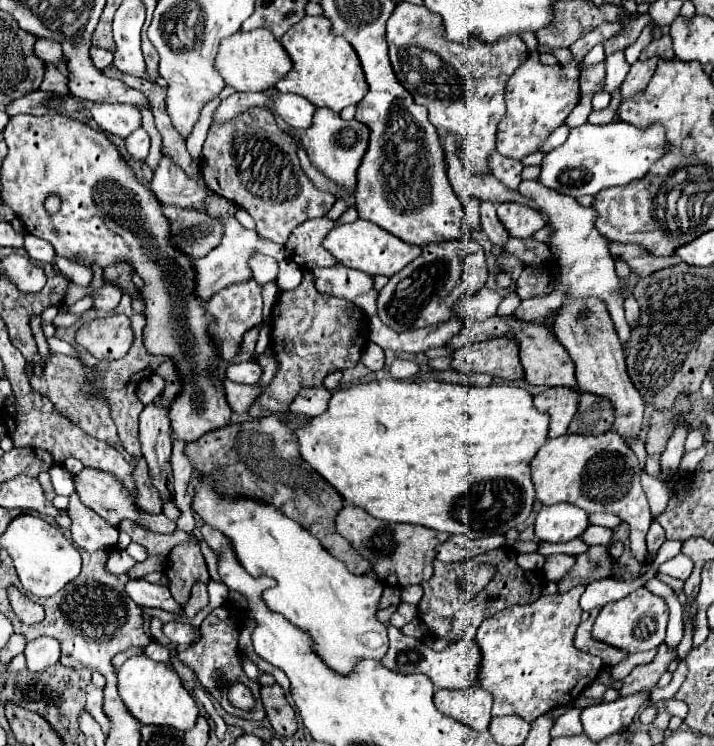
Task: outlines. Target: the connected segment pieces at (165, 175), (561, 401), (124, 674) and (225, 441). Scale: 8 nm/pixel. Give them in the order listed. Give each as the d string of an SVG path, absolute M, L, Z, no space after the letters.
M161 158L151 180L151 190L161 200L161 204L175 204L181 208L203 210L203 198L207 196L205 188L199 182L193 182L179 166L175 166L169 158Z
M549 386L541 394L535 396L535 408L541 412L549 412L551 426L549 438L561 436L567 432L569 422L577 414L577 400L581 392L567 386Z
M133 656L119 670L119 694L127 704L129 712L141 724L173 726L177 730L189 730L199 718L199 704L193 694L183 686L181 678L173 668L163 662L155 662L149 656Z
M285 412L251 422L229 424L211 430L195 442L189 442L185 454L195 464L197 474L209 474L217 478L221 492L237 496L241 494L247 498L255 496L257 500L273 504L285 516L293 518L313 536L317 536L331 556L347 564L349 572L367 574L373 570L373 566L369 566L369 560L361 558L361 554L357 554L357 550L353 550L353 546L349 546L349 542L345 542L345 538L341 538L341 534L337 534L335 530L335 514L345 506L345 500L341 498L341 494L337 494L337 490L333 490L333 486L329 486L329 482L325 482L325 478L321 478L303 458L299 458L301 454L297 448L295 426L305 426L305 422L309 420L311 418L307 416Z

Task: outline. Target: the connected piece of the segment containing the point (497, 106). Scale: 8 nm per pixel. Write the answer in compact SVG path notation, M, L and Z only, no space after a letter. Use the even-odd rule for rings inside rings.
M397 4L395 12L387 20L387 44L389 44L389 58L391 66L395 70L397 80L401 86L409 90L409 94L415 98L417 104L425 106L429 112L429 122L437 128L439 136L453 134L457 142L457 158L461 158L463 166L471 166L473 174L477 176L489 176L489 154L495 152L495 132L499 120L505 116L505 82L509 76L525 62L527 46L519 36L505 36L493 44L485 44L479 40L471 40L467 46L459 42L445 40L445 30L441 24L441 18L433 12L429 12L425 6L417 4ZM417 48L421 50L421 56L425 52L433 52L433 62L423 62L421 56L417 56Z

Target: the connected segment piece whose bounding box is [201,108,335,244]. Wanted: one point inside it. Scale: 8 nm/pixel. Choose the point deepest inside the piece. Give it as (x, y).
(249, 160)

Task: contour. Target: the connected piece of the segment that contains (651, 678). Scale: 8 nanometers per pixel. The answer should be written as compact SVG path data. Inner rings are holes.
M665 642L657 648L653 662L635 666L629 676L623 680L623 688L619 690L621 696L635 694L639 690L651 690L659 678L667 672L667 666L677 658L677 648L669 648Z

